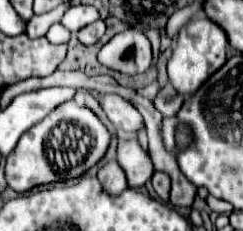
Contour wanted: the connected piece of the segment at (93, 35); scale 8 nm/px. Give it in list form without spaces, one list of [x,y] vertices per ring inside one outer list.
[[[98,20],[98,22],[82,28],[82,30],[78,32],[78,40],[80,40],[82,44],[86,44],[86,46],[88,46],[88,44],[96,44],[96,42],[104,36],[104,30],[106,30],[104,22]]]

